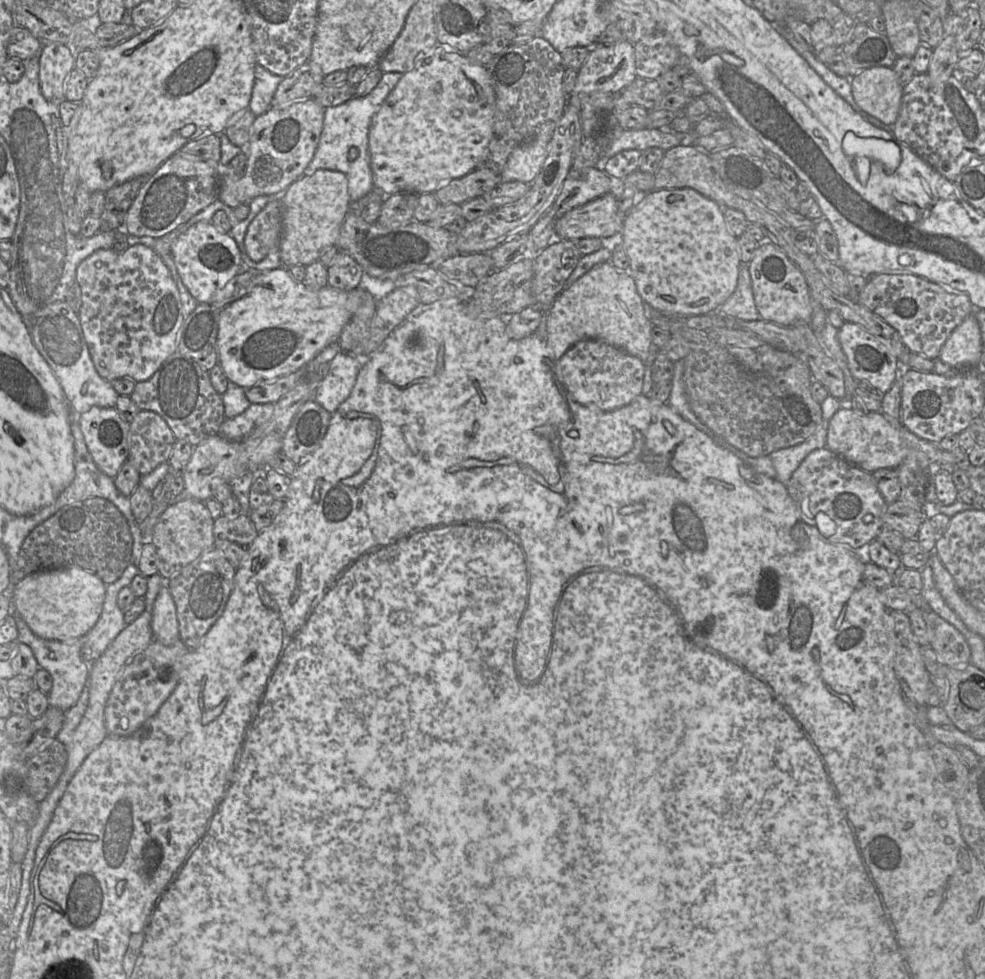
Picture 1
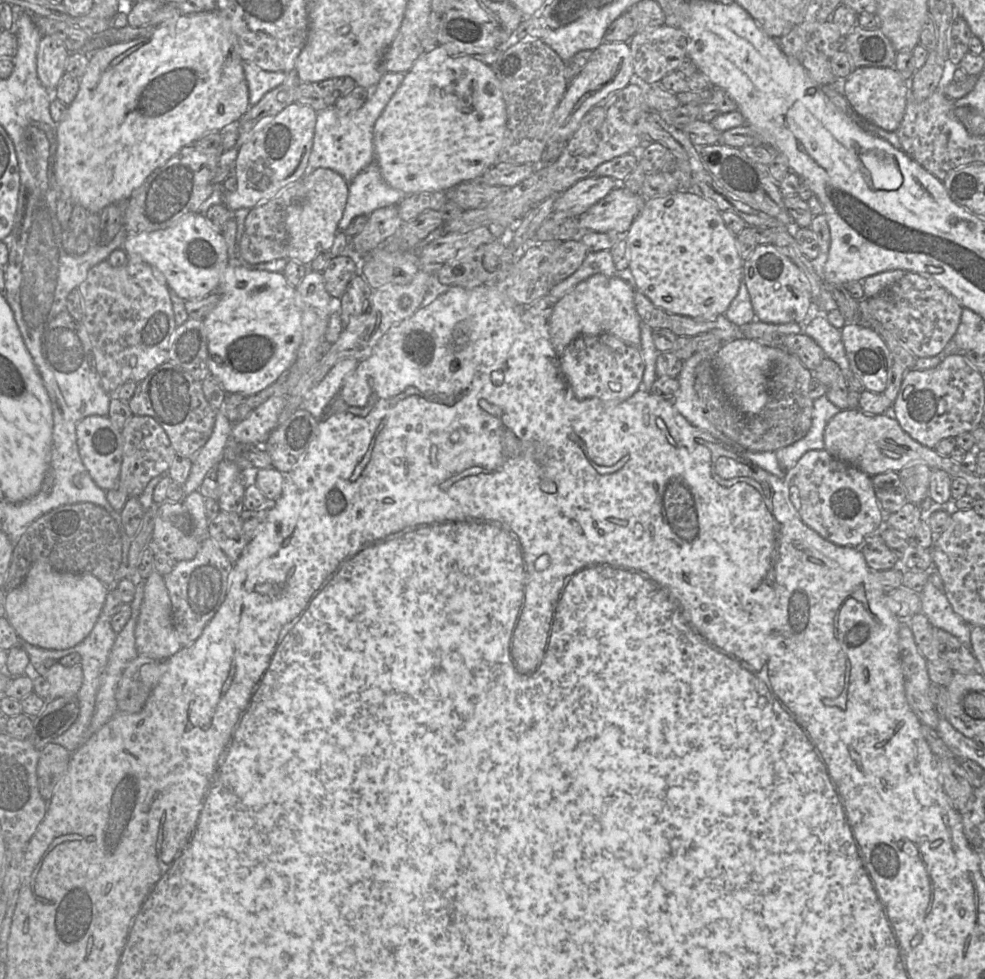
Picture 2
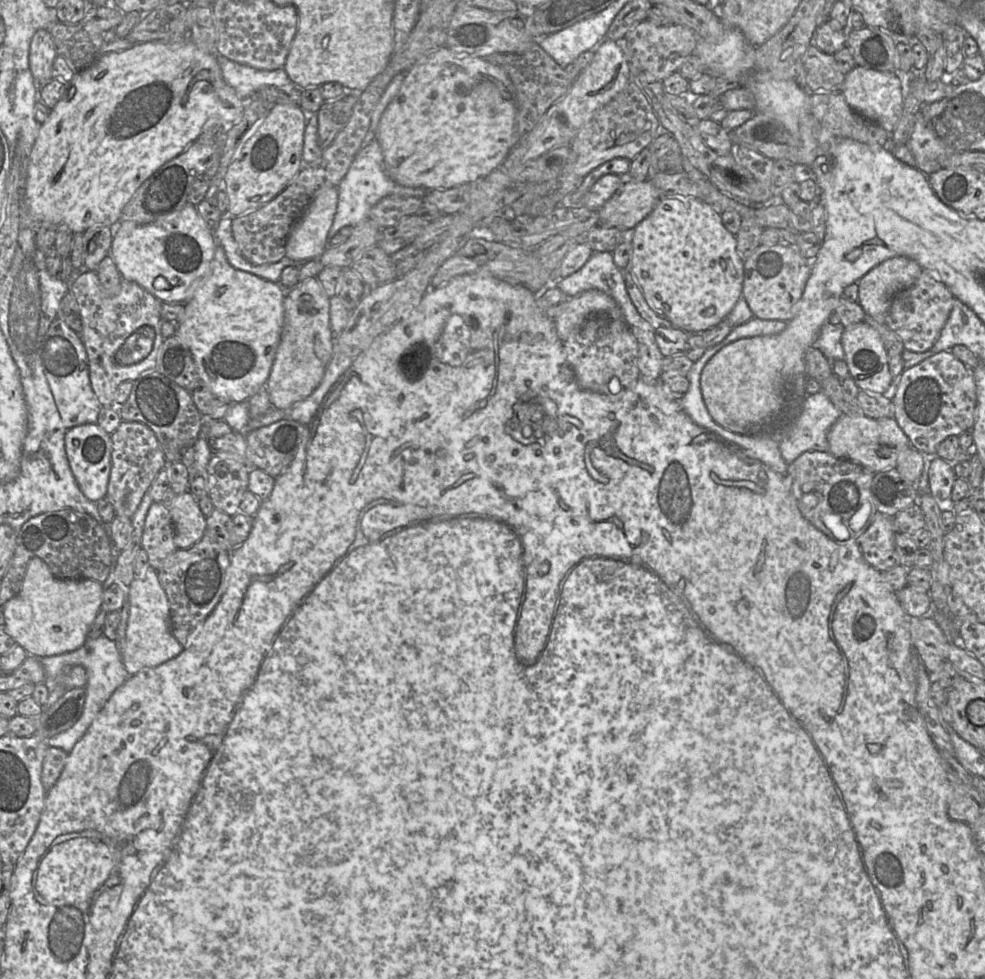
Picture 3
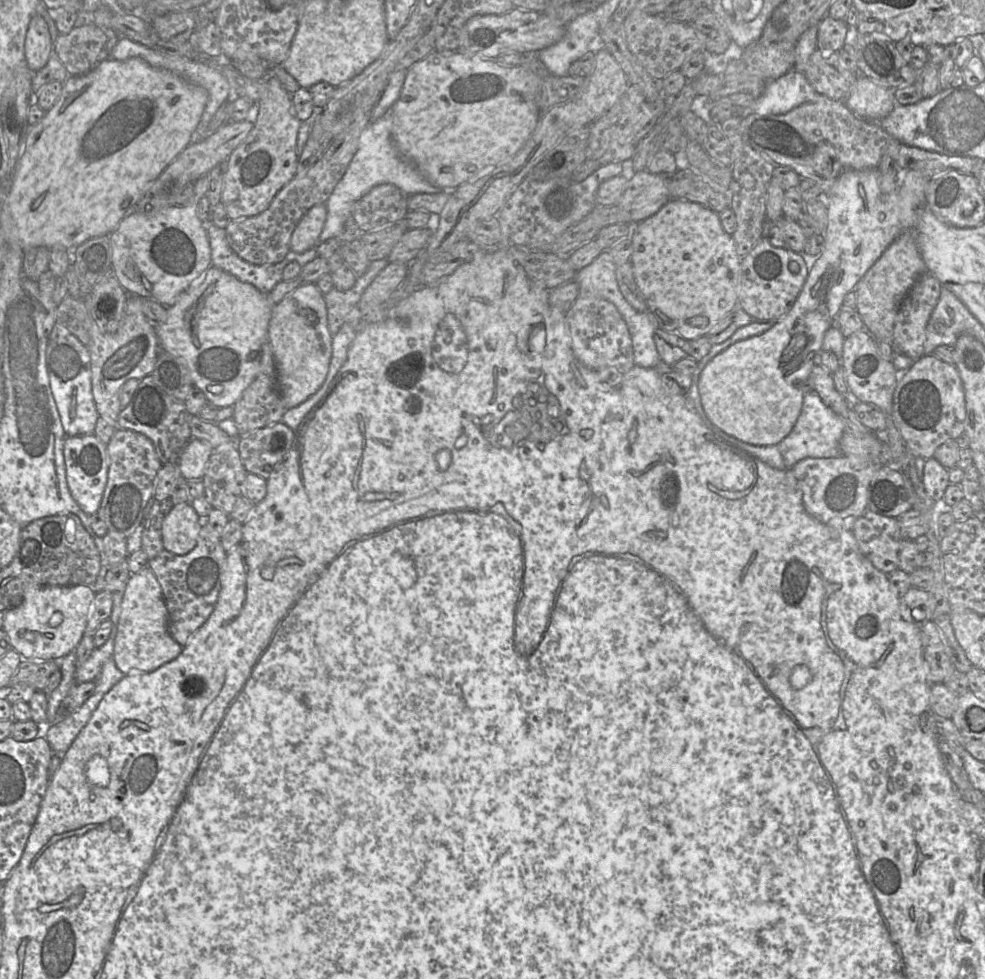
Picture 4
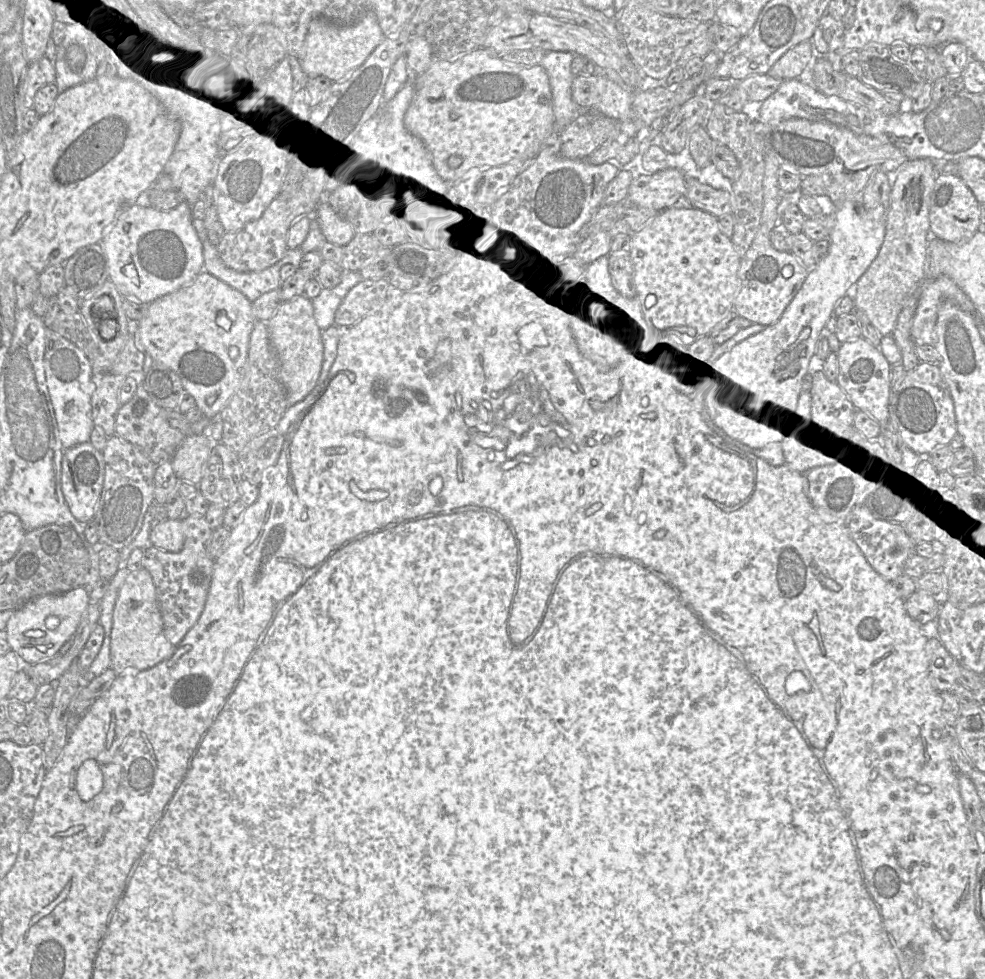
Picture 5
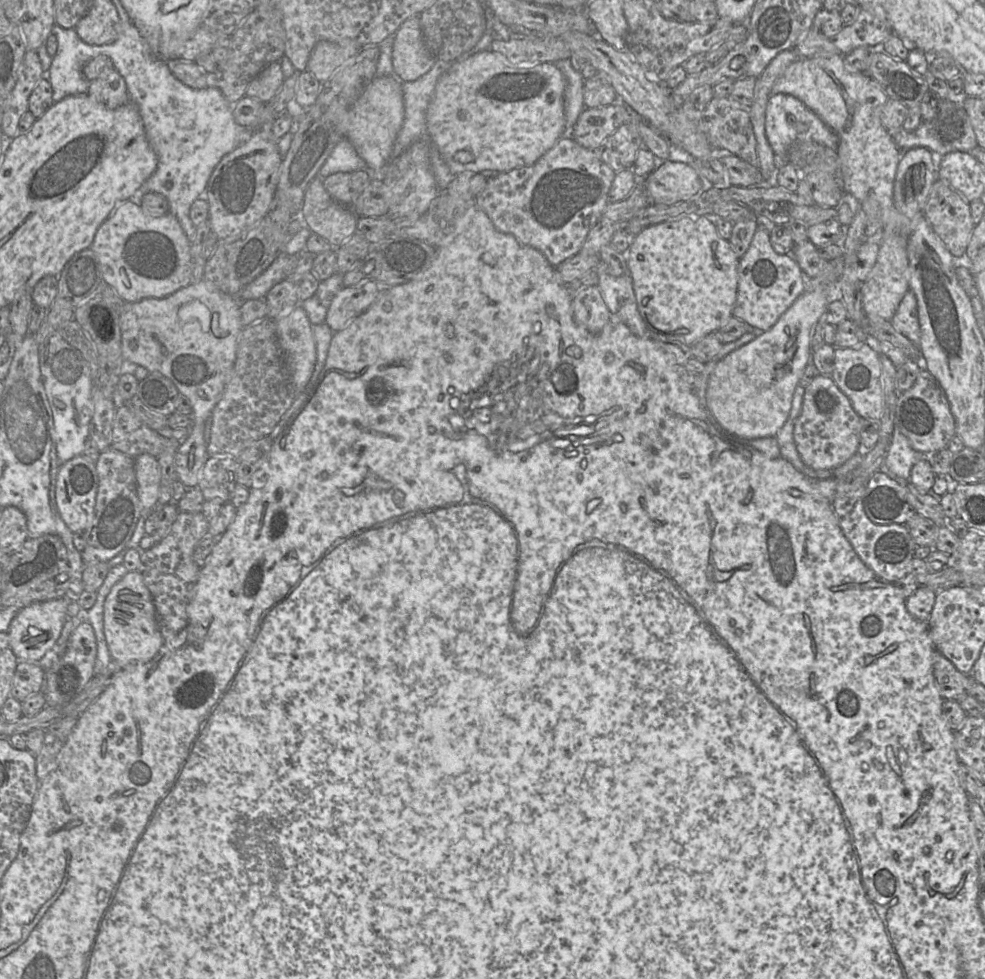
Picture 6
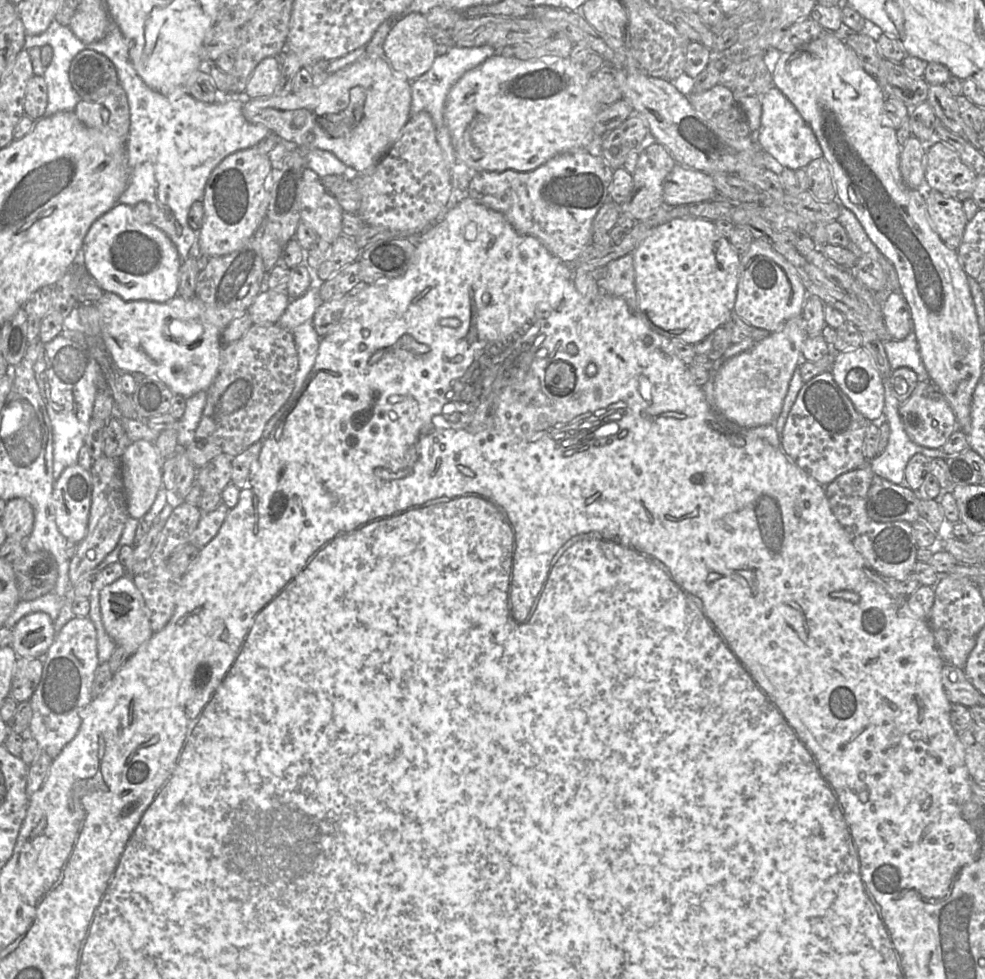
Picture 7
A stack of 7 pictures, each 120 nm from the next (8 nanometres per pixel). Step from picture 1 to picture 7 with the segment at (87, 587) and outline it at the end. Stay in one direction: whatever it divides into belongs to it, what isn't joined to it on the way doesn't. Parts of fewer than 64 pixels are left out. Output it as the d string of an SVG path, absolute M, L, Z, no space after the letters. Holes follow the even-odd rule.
M33 612L22 617L12 628L12 648L18 657L38 658L54 641L54 621L45 612Z

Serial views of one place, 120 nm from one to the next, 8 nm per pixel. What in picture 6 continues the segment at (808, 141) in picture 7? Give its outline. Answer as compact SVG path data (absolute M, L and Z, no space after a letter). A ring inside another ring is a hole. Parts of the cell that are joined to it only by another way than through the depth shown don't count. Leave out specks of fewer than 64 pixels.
M777 93L768 99L765 112L765 135L778 160L786 161L790 147L797 141L810 141L837 150L837 135L799 99L789 94Z

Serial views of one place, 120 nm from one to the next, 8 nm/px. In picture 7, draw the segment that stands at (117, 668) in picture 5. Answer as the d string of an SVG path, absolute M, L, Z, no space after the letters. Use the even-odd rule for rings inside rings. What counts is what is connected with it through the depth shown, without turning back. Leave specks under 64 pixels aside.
M125 574L101 590L100 608L102 623L107 634L117 646L123 647L129 654L133 655L153 637L149 611L131 576Z

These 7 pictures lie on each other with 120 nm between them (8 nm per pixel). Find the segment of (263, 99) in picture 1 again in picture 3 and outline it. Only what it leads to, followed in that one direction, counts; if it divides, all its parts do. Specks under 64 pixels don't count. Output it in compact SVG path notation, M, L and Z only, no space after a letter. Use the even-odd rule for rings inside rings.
M220 55L217 56L217 61L224 80L241 99L249 99L264 86L293 84L283 67L276 70L256 69Z

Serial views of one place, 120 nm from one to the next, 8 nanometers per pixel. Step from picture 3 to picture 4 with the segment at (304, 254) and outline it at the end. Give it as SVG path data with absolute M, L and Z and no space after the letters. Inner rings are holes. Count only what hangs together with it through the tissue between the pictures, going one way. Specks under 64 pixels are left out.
M318 204L310 208L292 233L290 250L303 253L312 247L317 247L326 217L327 208L325 204Z

